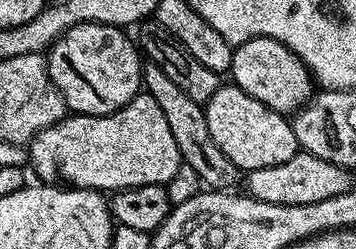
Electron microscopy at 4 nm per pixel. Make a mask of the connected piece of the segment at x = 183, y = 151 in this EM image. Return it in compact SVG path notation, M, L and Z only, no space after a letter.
M148 63L142 69L142 89L149 93L158 103L162 115L166 115L166 123L170 127L170 132L174 134L174 143L178 143L180 160L185 166L192 168L192 173L200 181L205 181L207 188L212 191L228 191L238 176L238 170L226 155L222 155L222 147L214 143L210 135L210 127L206 127L206 115L204 106L194 103L186 91L182 91L158 66Z

